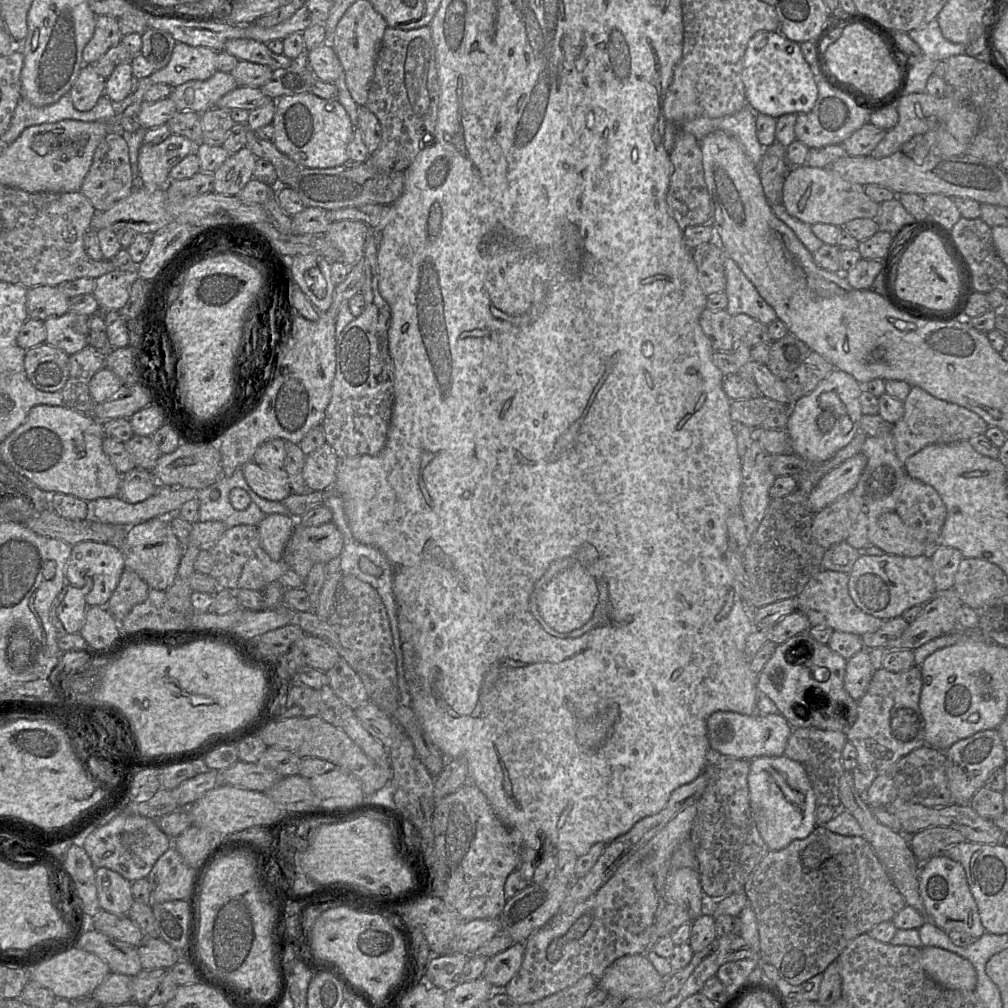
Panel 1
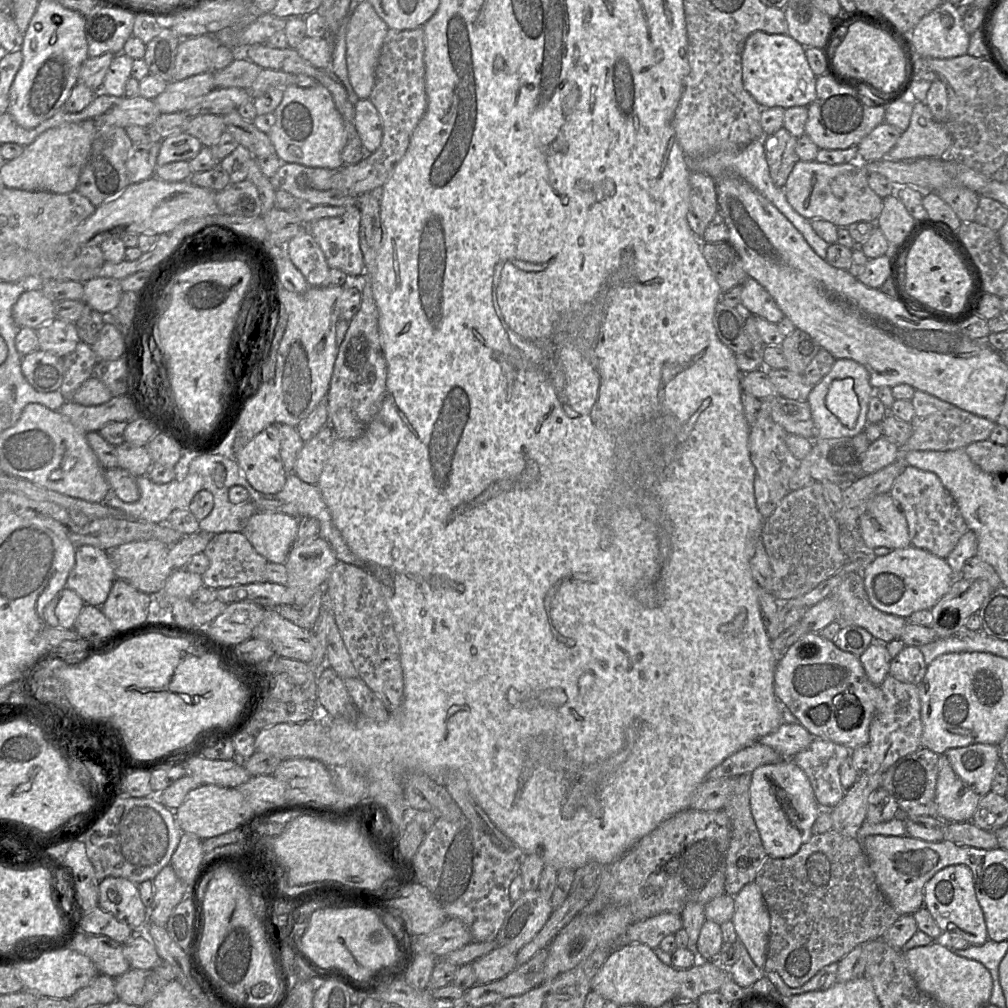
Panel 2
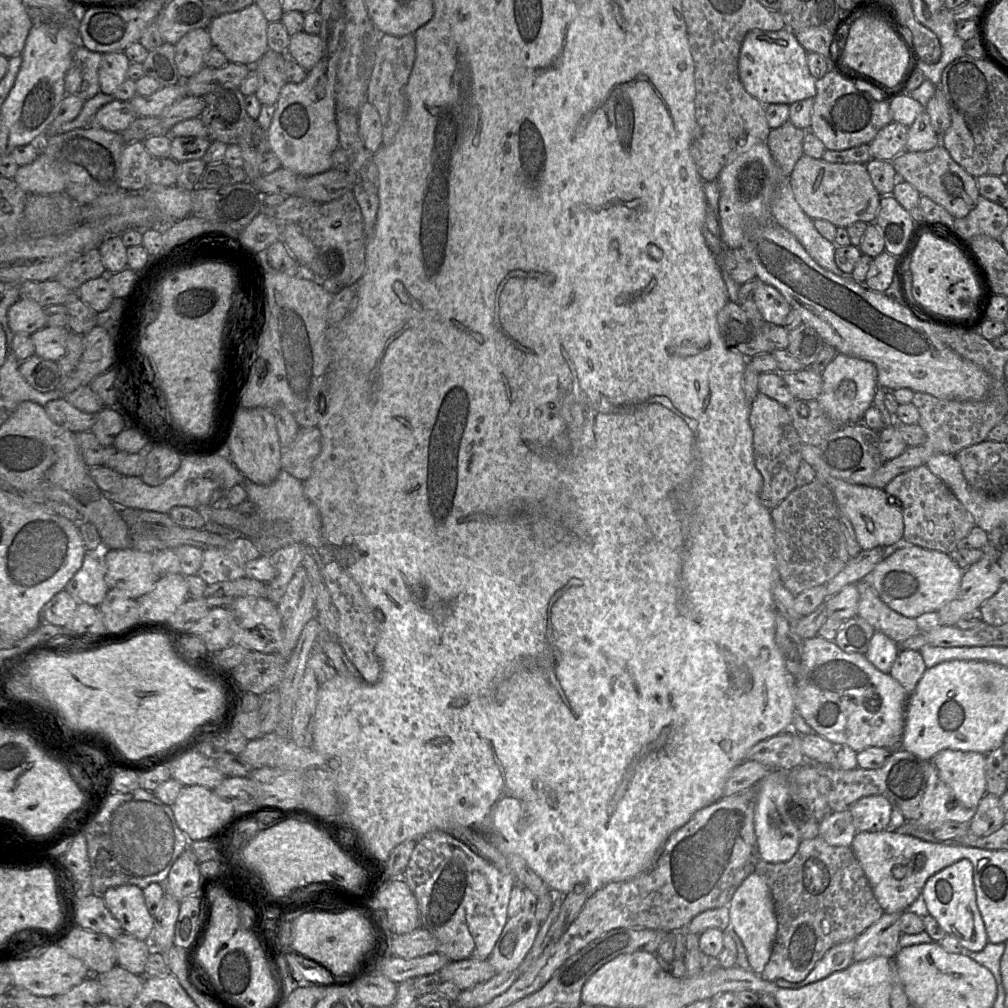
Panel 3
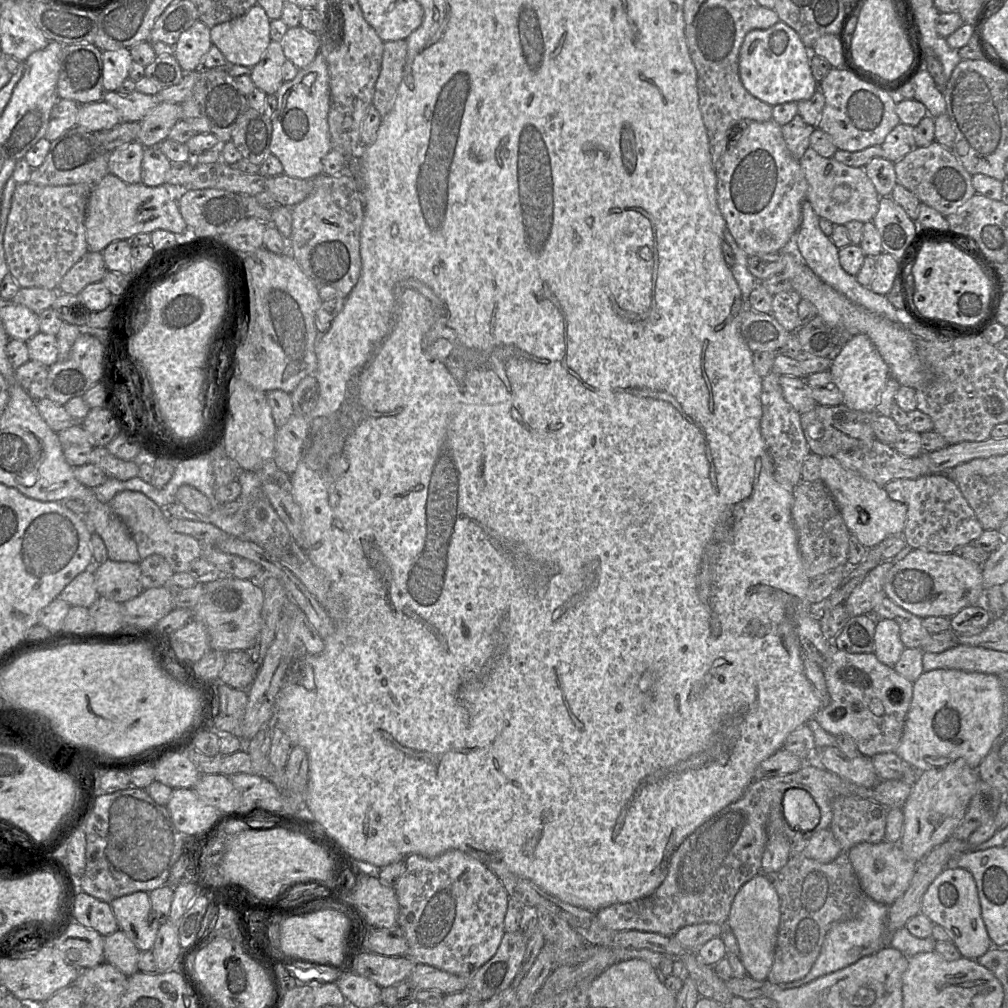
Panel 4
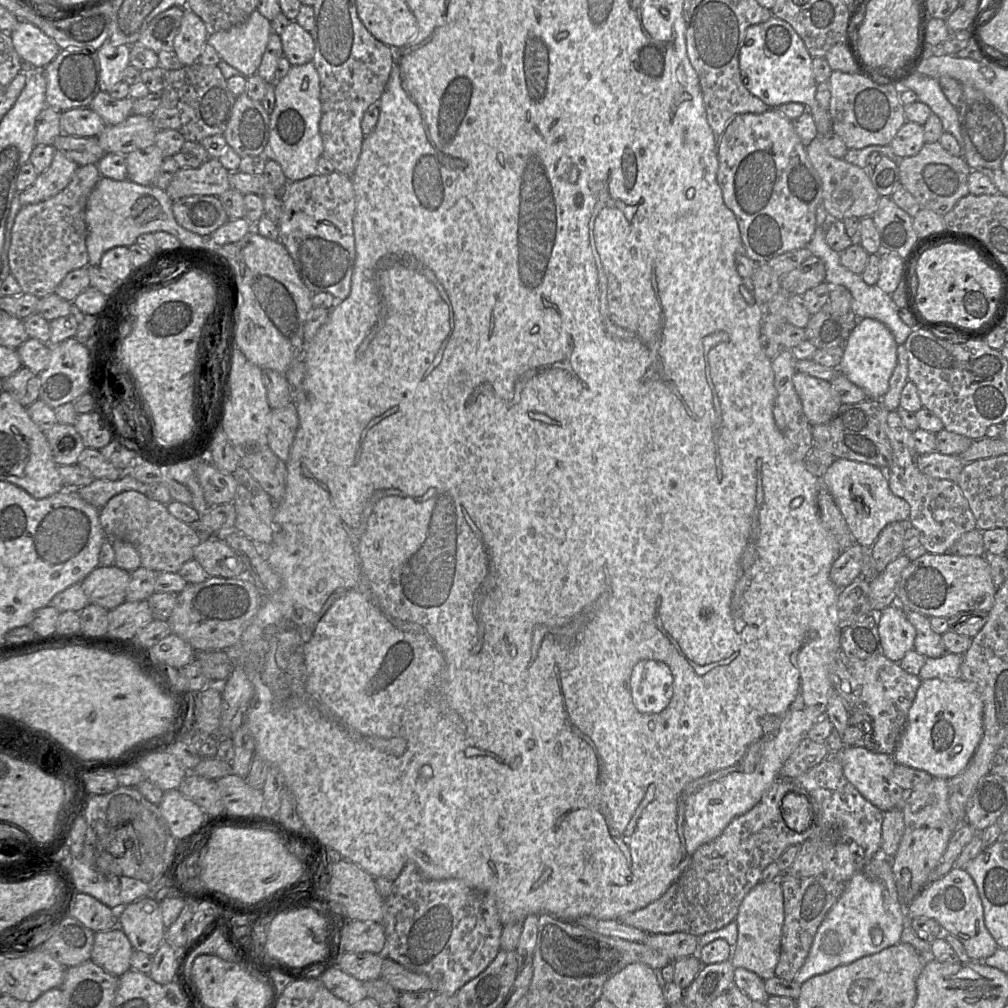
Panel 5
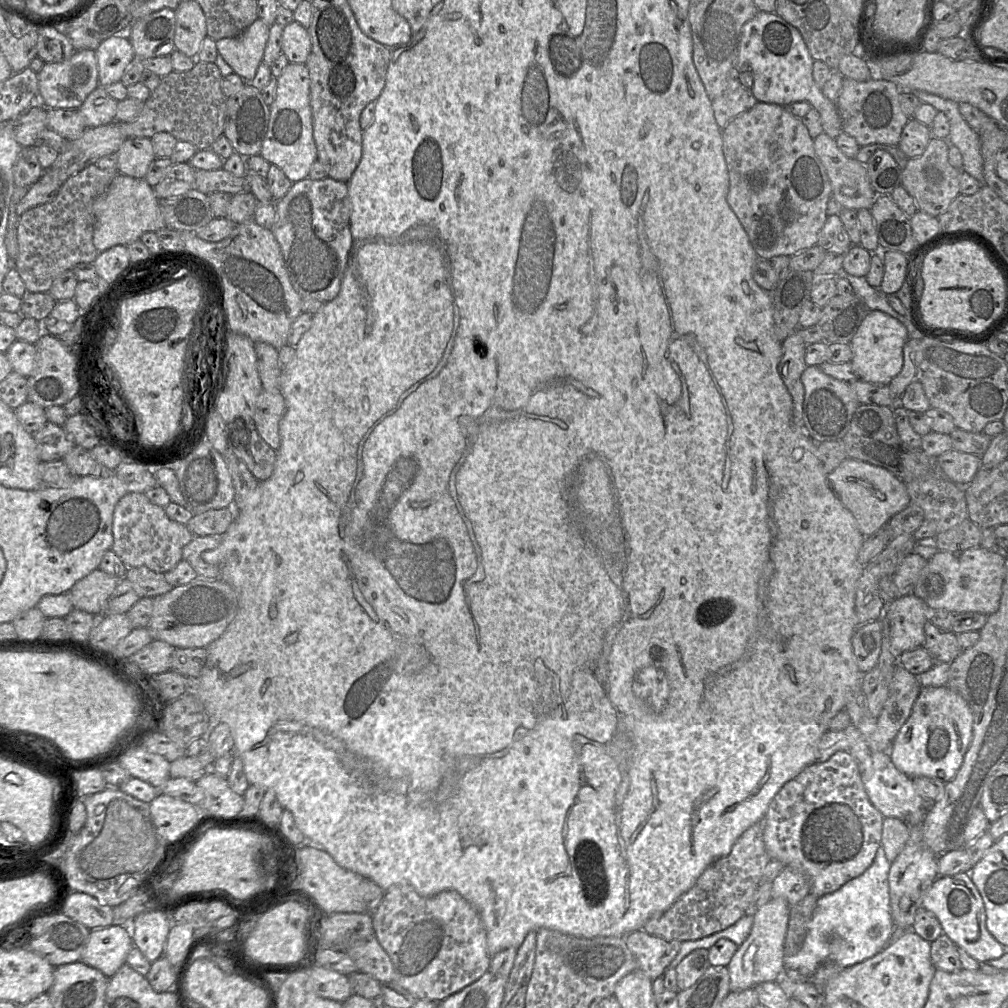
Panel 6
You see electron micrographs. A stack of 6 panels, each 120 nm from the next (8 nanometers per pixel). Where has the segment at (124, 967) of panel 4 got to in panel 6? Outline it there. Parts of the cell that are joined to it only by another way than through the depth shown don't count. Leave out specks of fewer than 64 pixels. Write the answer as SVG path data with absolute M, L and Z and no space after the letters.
M113 923L90 930L80 961L110 978L126 963L133 946L128 924Z

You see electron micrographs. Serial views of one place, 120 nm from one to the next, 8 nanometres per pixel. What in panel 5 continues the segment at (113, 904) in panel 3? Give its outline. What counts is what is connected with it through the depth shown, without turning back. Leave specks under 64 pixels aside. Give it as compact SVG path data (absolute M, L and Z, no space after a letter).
M142 897L118 910L118 926L134 950L153 956L165 940L159 901Z

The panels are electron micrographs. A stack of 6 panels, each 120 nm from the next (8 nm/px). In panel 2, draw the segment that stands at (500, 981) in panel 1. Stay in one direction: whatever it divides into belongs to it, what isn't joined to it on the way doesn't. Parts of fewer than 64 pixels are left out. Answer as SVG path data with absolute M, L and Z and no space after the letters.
M496 947L490 953L471 963L477 977L477 984L487 984L499 980L516 967L516 953L507 948Z

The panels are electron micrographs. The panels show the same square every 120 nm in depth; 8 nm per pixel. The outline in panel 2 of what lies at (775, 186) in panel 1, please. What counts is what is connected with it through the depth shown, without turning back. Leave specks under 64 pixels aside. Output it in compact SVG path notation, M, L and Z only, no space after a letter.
M784 127L763 138L770 176L779 188L785 186L794 165L800 160L795 150L796 142L797 138Z

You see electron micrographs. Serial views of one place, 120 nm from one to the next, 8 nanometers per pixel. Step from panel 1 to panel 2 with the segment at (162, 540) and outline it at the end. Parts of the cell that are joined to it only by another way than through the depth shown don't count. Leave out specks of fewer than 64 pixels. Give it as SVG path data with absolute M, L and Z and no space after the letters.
M157 540L130 542L116 547L109 552L116 579L126 581L152 597L161 595L166 580L174 571L169 560L169 548L170 546Z

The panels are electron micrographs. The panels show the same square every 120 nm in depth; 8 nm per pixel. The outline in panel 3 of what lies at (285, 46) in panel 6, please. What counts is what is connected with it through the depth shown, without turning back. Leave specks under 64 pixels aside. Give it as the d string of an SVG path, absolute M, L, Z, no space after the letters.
M297 32L290 36L286 54L308 72L323 55L322 39L318 34Z

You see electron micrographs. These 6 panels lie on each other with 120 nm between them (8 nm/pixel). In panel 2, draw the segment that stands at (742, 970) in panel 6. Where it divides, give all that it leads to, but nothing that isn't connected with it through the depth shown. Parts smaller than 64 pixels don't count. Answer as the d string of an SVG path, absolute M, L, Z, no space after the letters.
M753 881L734 895L731 919L738 940L745 946L752 961L763 968L766 960L770 918L760 887Z

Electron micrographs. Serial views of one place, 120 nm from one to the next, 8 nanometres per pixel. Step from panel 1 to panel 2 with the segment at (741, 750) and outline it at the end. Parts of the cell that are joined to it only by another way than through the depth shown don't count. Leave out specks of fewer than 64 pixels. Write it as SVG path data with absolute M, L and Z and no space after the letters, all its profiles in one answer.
M782 723L776 731L761 737L757 742L775 749L783 759L791 759L807 748L814 738L800 723Z

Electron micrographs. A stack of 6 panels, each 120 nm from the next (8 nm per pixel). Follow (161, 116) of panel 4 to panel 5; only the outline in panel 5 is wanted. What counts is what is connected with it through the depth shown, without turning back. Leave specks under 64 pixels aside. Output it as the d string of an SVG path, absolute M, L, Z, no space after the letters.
M131 114L120 124L106 126L97 140L106 154L127 155L155 144L157 132L150 116Z

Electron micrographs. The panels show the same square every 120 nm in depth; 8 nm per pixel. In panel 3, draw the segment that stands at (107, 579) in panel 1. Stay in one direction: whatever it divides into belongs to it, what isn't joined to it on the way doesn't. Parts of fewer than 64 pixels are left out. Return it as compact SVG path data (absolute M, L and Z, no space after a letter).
M86 552L81 568L67 583L65 590L77 602L99 607L110 590L105 581L105 567L100 552Z

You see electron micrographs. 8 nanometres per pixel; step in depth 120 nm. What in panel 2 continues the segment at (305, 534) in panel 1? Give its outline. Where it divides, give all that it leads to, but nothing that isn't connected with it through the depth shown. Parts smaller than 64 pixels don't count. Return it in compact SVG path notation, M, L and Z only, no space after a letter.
M319 536L294 544L285 562L286 586L294 594L293 606L303 608L317 590L324 588L336 563L337 558L329 543Z

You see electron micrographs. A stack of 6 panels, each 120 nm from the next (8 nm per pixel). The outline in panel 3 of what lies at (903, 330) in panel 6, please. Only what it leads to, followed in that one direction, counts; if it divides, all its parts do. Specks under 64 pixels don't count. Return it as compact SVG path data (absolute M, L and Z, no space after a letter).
M837 353L822 373L822 382L822 392L817 401L829 419L838 426L862 423L878 389L877 367L869 361Z

